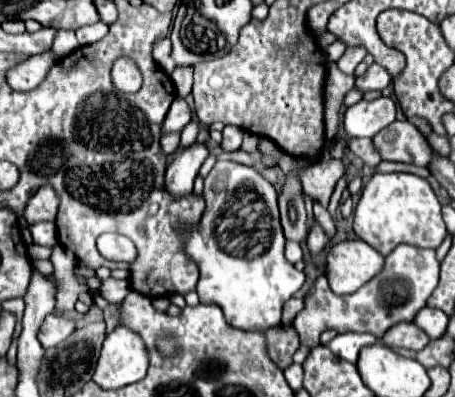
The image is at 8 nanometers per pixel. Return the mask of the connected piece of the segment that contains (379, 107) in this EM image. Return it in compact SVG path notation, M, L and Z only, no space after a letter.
M377 98L373 102L361 100L345 110L343 128L351 138L373 138L395 120L397 104L391 98Z

